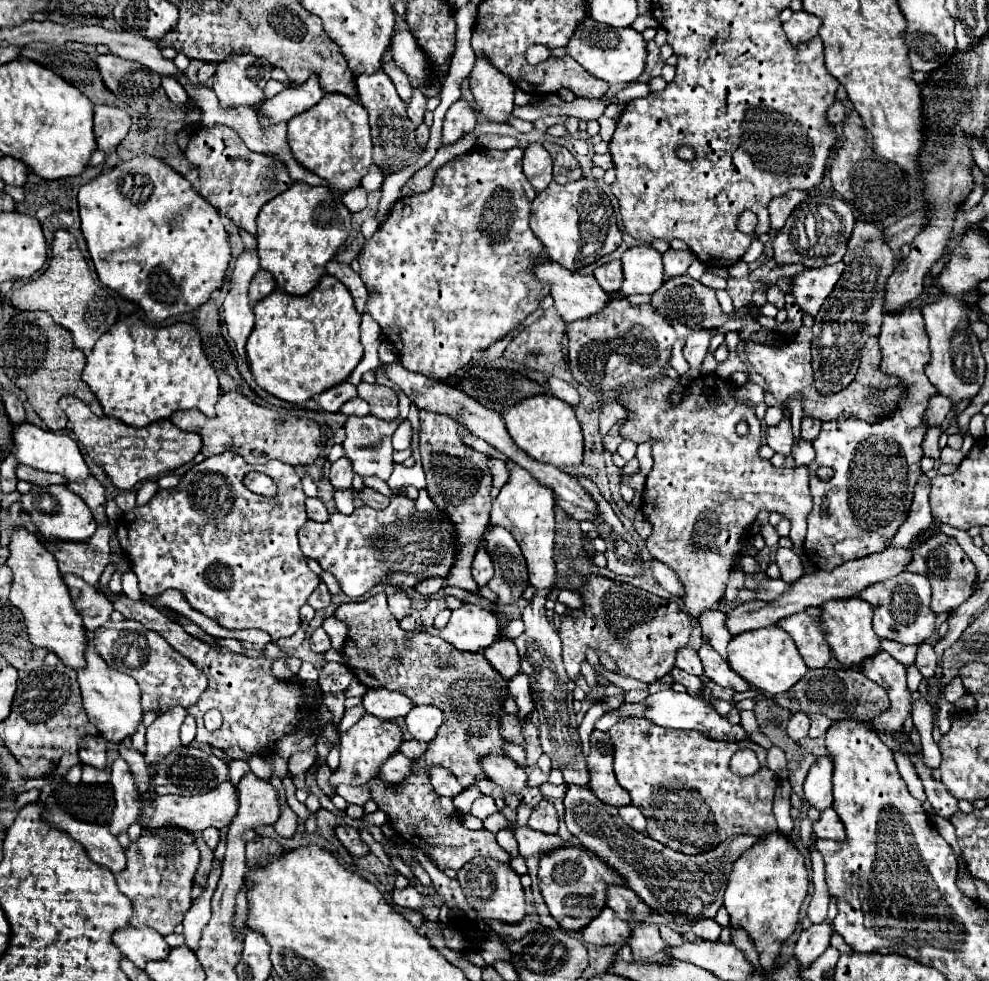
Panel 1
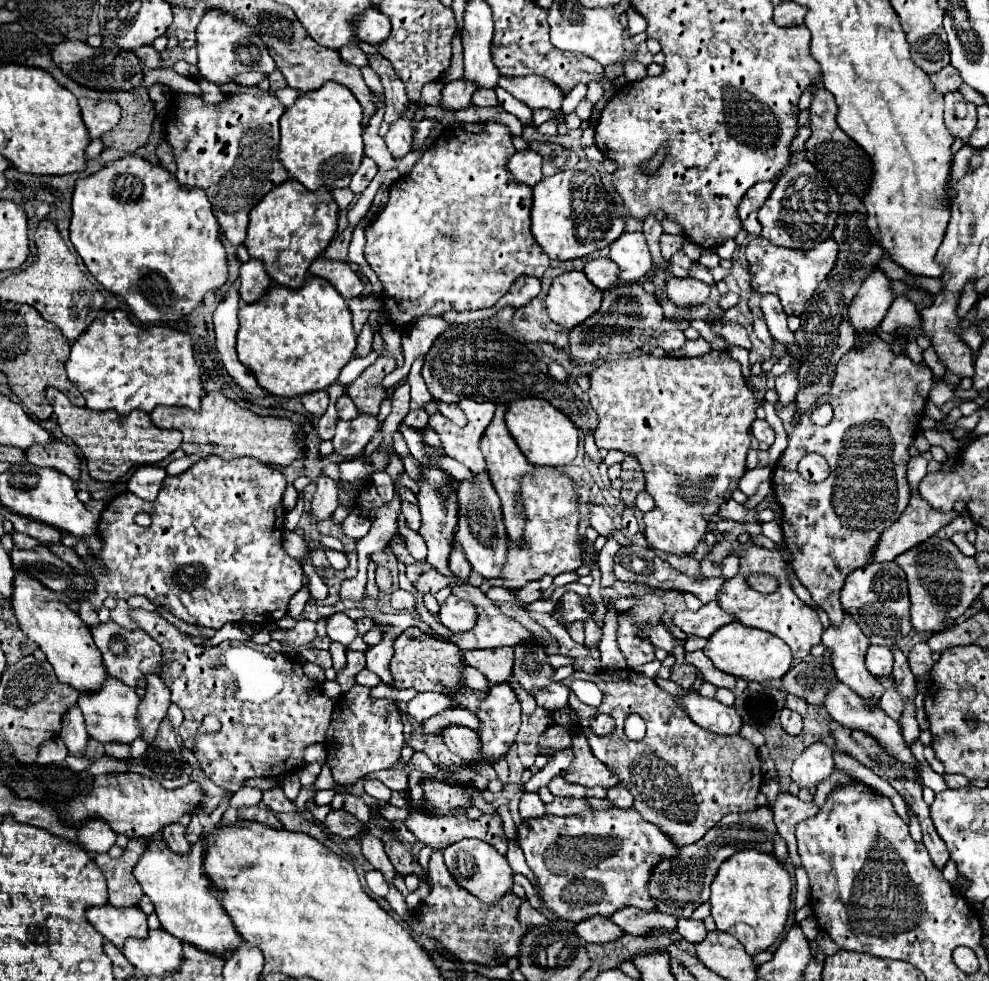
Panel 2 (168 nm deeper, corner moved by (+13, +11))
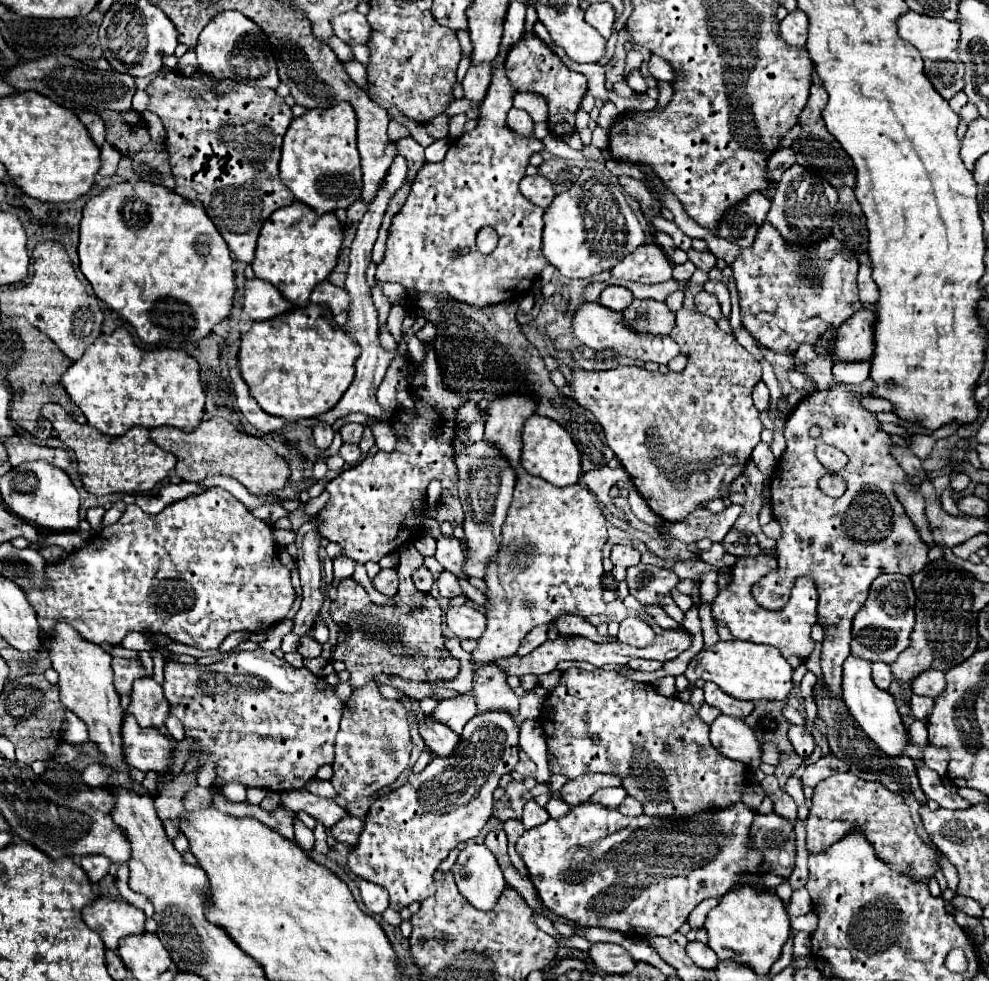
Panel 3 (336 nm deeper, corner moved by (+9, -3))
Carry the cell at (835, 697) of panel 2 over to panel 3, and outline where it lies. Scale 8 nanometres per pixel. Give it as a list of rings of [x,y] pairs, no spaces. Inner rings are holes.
[[[874,382],[870,384],[834,384],[828,390],[816,390],[812,394],[806,394],[796,408],[788,414],[786,420],[786,452],[782,454],[778,466],[774,468],[772,482],[770,482],[770,506],[774,512],[774,518],[782,526],[782,536],[776,540],[776,554],[778,554],[778,572],[768,574],[757,582],[752,588],[754,600],[762,608],[778,610],[784,608],[789,601],[792,582],[798,576],[810,576],[818,590],[818,622],[824,626],[824,642],[822,642],[822,674],[826,682],[826,694],[830,698],[842,698],[842,664],[850,654],[850,642],[852,642],[852,618],[860,610],[862,602],[866,600],[866,594],[870,590],[870,584],[886,572],[900,572],[900,574],[914,574],[922,570],[928,562],[928,546],[922,542],[918,528],[908,518],[902,502],[898,500],[896,492],[892,490],[894,484],[904,482],[910,484],[906,472],[900,468],[898,460],[892,456],[894,440],[888,432],[880,430],[880,422],[874,412],[860,406],[864,398],[872,398]],[[818,424],[822,428],[822,436],[818,440],[812,440],[808,436],[810,426]],[[818,442],[832,444],[840,448],[848,458],[848,466],[840,472],[848,484],[844,496],[830,498],[818,490],[818,478],[824,474],[834,474],[828,468],[824,468],[816,458],[816,446]]]

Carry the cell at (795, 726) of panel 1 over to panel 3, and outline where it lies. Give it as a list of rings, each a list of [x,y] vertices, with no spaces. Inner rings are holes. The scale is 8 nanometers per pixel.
[[[790,726],[788,738],[790,738],[794,750],[796,750],[802,758],[808,758],[808,756],[814,752],[814,748],[816,748],[816,742],[814,742],[812,734],[810,734],[804,726]]]

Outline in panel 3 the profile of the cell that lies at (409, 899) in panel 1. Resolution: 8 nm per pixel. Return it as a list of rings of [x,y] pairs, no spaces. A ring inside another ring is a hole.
[[[362,880],[360,882],[360,894],[362,894],[362,900],[370,912],[382,914],[388,908],[388,894],[382,886],[376,886],[368,880]]]

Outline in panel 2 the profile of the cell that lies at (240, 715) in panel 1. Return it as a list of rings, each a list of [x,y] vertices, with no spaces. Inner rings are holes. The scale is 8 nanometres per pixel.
[[[132,610],[132,618],[140,624],[144,632],[148,632],[162,646],[162,662],[160,678],[172,692],[172,702],[180,706],[184,712],[184,722],[178,728],[182,738],[198,740],[198,726],[202,724],[206,714],[214,714],[222,722],[222,730],[216,734],[204,734],[200,740],[202,748],[194,748],[194,756],[202,768],[202,772],[218,786],[228,792],[238,792],[246,780],[256,776],[282,778],[294,770],[300,770],[304,762],[304,748],[316,742],[324,742],[324,734],[332,720],[334,702],[322,692],[322,686],[310,680],[302,664],[296,658],[290,658],[282,652],[274,652],[268,644],[256,644],[252,640],[226,640],[218,646],[206,648],[190,642],[190,636],[176,630],[168,624],[160,614],[146,610]]]

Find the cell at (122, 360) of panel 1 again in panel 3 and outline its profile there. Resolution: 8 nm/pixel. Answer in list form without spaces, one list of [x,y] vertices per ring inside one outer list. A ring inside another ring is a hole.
[[[118,328],[112,334],[102,334],[92,346],[76,360],[62,376],[62,384],[70,398],[80,406],[88,424],[108,436],[122,436],[132,426],[156,428],[156,426],[176,426],[184,432],[192,432],[204,414],[204,392],[198,374],[198,362],[188,356],[184,350],[164,348],[156,352],[144,352],[134,344],[134,338],[126,328]]]

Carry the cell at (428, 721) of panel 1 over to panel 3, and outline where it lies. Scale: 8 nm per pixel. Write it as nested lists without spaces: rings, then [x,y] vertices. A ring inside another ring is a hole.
[[[462,694],[462,696],[440,700],[438,706],[436,706],[436,710],[432,712],[432,718],[436,722],[446,724],[456,734],[462,734],[464,724],[476,712],[478,712],[478,708],[476,708],[476,702],[474,702],[474,694]]]

